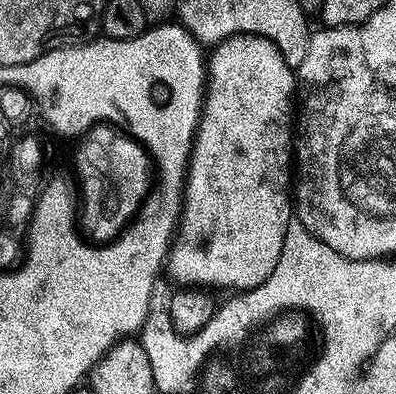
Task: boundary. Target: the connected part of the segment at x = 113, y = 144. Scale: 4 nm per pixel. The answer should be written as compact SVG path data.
M97 129L89 134L89 141L81 145L81 153L77 154L77 166L81 169L82 184L85 184L85 229L93 233L93 237L116 238L117 225L121 225L125 217L133 211L138 197L147 197L151 187L151 159L148 150L137 149L133 142L125 141L112 130Z

